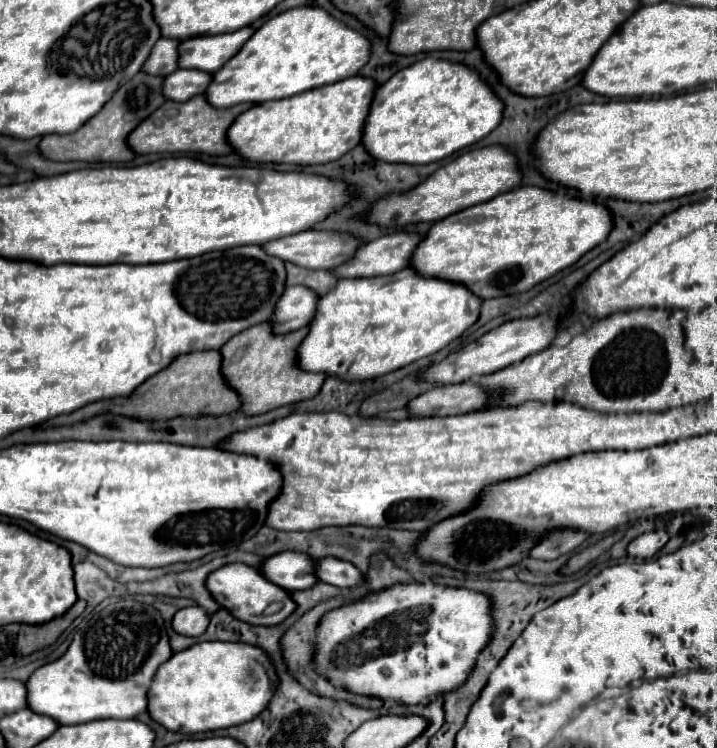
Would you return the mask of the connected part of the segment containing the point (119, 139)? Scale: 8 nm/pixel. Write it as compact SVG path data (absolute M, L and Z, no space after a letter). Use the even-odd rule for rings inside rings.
M139 72L137 76L133 76L133 80L129 80L127 84L119 88L117 96L113 96L113 100L109 100L109 104L105 104L105 108L101 108L101 112L93 116L93 120L89 120L89 124L83 124L77 132L71 132L71 134L43 136L39 150L49 160L61 160L61 162L69 162L69 160L129 162L133 160L137 154L129 148L127 138L153 110L157 110L167 100L163 96L163 80L165 80L163 76L151 76L147 72Z

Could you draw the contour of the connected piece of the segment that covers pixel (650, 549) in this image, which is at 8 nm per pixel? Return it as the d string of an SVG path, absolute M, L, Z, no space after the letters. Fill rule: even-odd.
M665 530L641 534L627 546L627 554L633 558L651 558L655 552L659 552L669 540L669 534Z

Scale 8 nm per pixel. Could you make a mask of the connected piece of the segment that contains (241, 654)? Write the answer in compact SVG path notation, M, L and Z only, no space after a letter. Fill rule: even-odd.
M199 642L187 650L175 652L173 658L169 658L161 670L157 670L157 676L149 688L149 714L153 720L163 724L165 728L173 732L205 732L205 730L221 730L231 728L237 724L245 724L253 720L253 716L259 716L271 702L275 690L279 686L275 666L269 658L269 654L259 648L245 642ZM253 672L259 680L251 686L251 692L245 692L243 686L243 674Z

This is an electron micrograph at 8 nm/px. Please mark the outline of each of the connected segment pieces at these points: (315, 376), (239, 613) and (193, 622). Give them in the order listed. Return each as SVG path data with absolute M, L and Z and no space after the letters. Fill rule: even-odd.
M263 322L253 328L247 328L245 332L239 332L237 336L233 336L233 340L229 340L229 344L225 344L225 348L221 348L221 356L223 356L221 372L225 380L243 398L243 406L241 406L243 412L253 416L317 396L327 374L305 372L299 366L299 358L297 358L297 348L301 340L307 336L307 332L309 326L287 334L275 334L273 324Z
M225 564L217 572L209 574L209 592L213 592L213 598L227 608L237 620L245 620L253 626L277 626L283 620L287 620L295 608L297 602L291 598L291 594L267 580L259 568L247 566L247 564Z
M189 606L173 616L173 630L183 636L201 636L209 624L209 614L201 606Z

